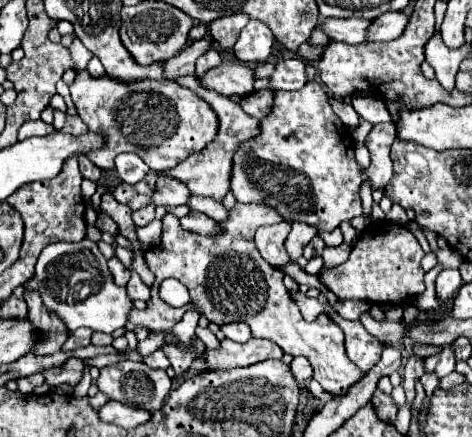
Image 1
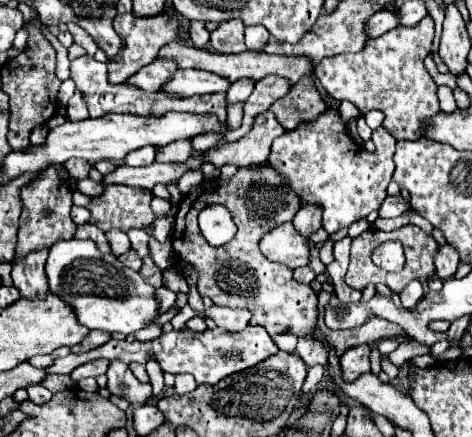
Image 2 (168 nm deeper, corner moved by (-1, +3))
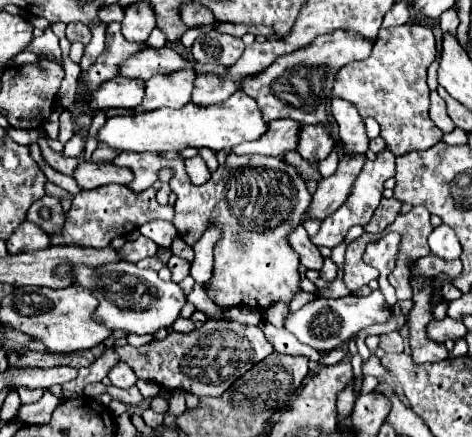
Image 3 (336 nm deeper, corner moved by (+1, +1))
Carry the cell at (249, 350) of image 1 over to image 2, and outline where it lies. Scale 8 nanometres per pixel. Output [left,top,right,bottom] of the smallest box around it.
[47,326,279,386]

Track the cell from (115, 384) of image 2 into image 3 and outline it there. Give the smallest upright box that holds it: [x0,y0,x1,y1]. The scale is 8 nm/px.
[109,362,137,388]

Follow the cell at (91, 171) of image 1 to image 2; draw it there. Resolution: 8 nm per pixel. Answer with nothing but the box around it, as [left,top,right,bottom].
[63,158,91,180]

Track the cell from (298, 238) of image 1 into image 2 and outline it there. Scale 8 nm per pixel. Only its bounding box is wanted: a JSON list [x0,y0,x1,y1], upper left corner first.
[293,204,323,238]

